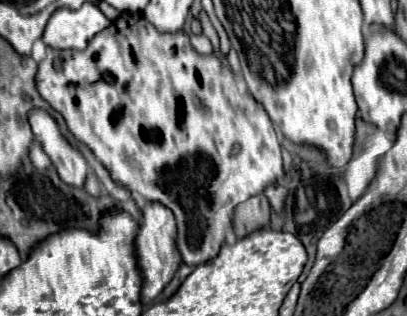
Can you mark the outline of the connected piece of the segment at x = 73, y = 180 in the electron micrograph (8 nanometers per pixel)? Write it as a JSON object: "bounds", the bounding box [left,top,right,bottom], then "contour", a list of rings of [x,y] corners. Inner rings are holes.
{"bounds":[29,110,87,186],"contour":[[[33,110],[29,122],[33,134],[37,136],[43,150],[49,154],[51,162],[55,164],[59,178],[63,178],[63,182],[67,182],[69,186],[83,186],[87,178],[87,162],[61,136],[57,122],[43,110]]]}

